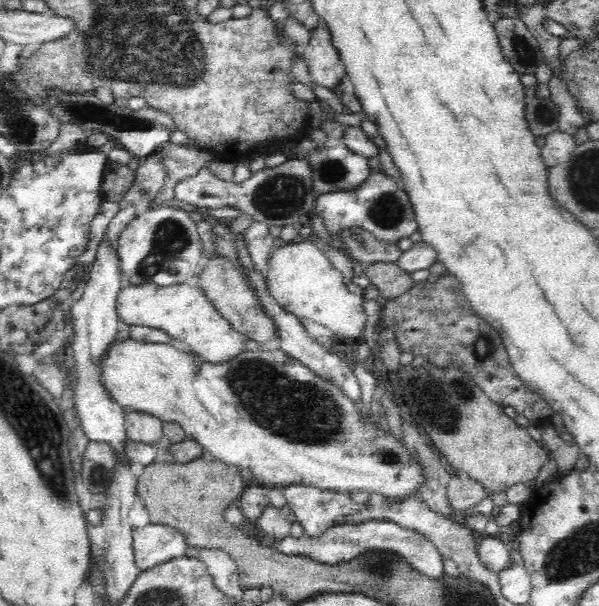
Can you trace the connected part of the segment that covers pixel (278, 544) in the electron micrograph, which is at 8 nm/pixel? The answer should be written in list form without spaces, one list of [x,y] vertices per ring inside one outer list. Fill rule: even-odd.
[[[238,501],[230,502],[223,509],[223,518],[226,523],[233,525],[240,532],[246,533],[247,537],[258,540],[265,544],[273,551],[286,556],[297,556],[312,559],[319,563],[332,564],[338,561],[350,561],[370,549],[392,549],[398,553],[399,557],[404,557],[407,563],[412,567],[429,577],[432,581],[440,581],[446,577],[446,570],[444,570],[444,557],[438,552],[438,549],[433,543],[429,543],[421,533],[404,529],[390,521],[368,521],[358,525],[348,524],[339,521],[336,526],[329,527],[323,534],[316,537],[310,537],[304,534],[300,537],[294,537],[292,534],[283,537],[282,539],[266,537],[266,532],[262,532],[262,528],[258,526],[257,522],[247,520],[241,512],[241,507]]]

